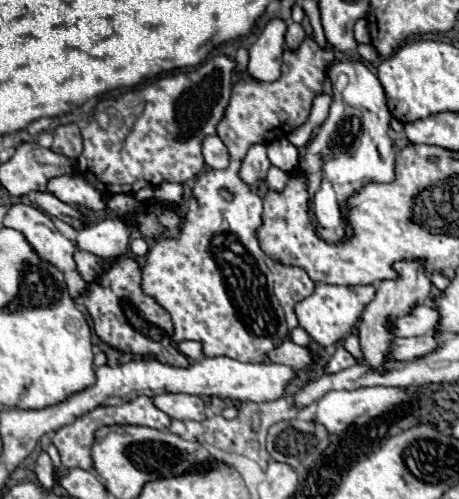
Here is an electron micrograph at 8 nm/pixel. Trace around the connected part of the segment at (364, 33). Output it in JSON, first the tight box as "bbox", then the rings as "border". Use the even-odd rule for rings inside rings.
{"bbox":[354,18,370,44],"border":[[[360,18],[354,26],[354,38],[358,44],[370,44],[370,32],[368,32],[368,24],[364,18]]]}

